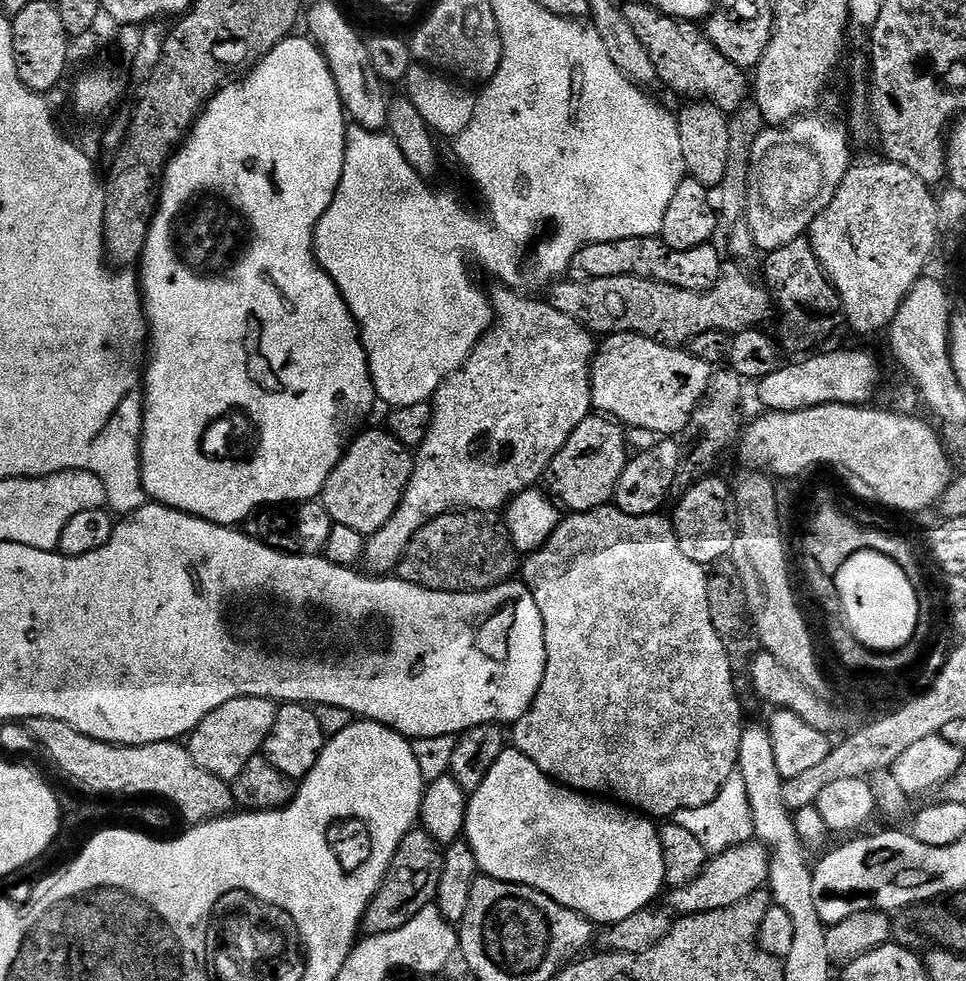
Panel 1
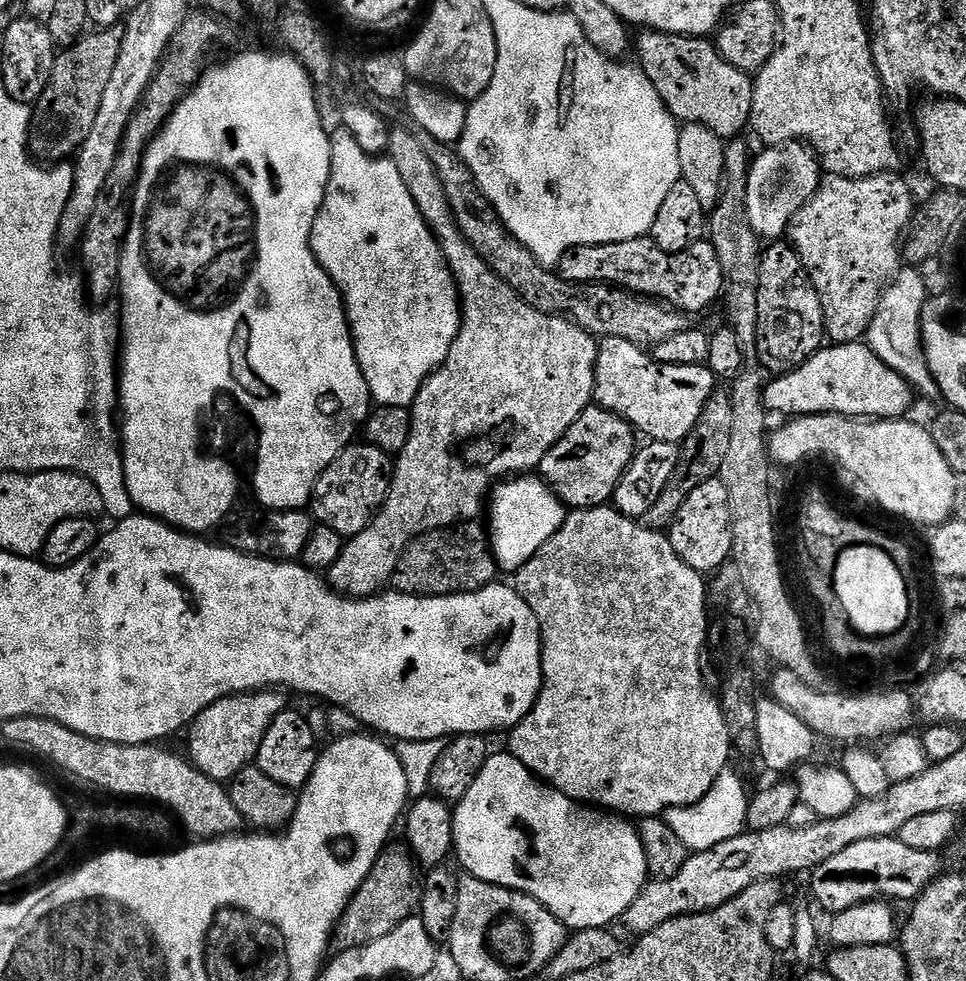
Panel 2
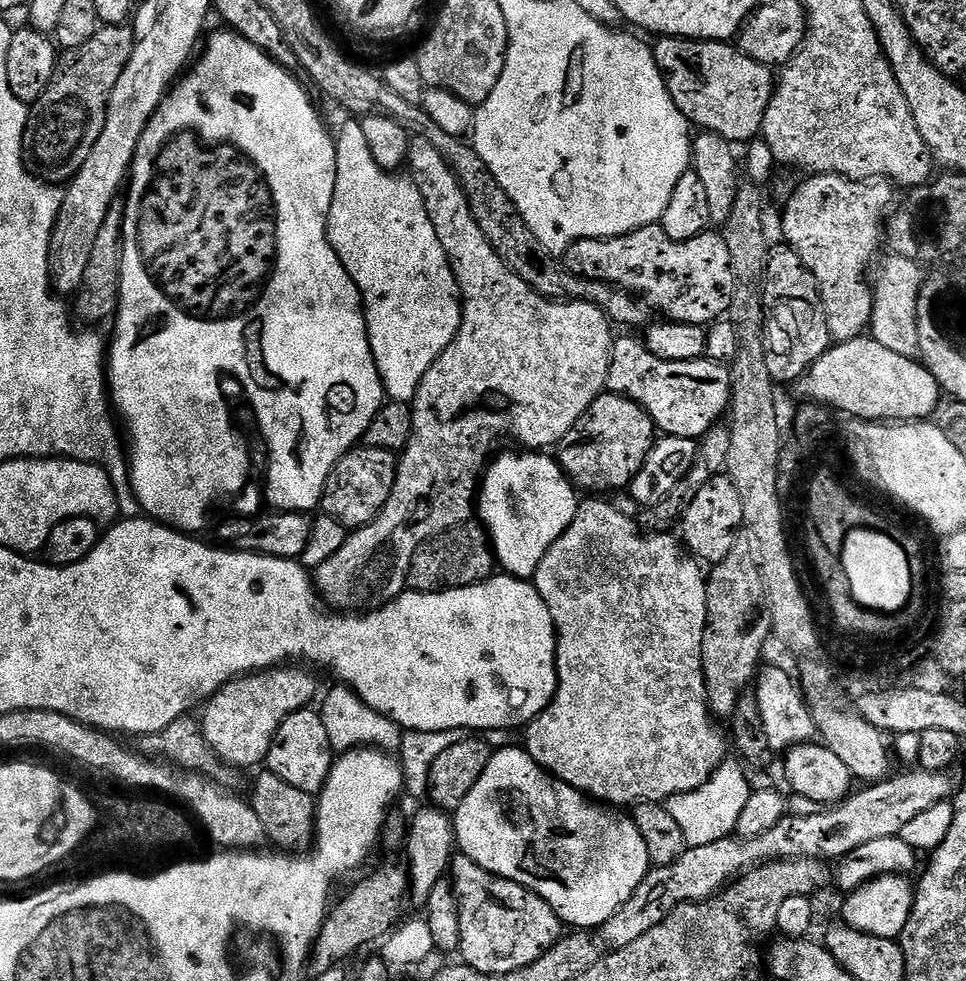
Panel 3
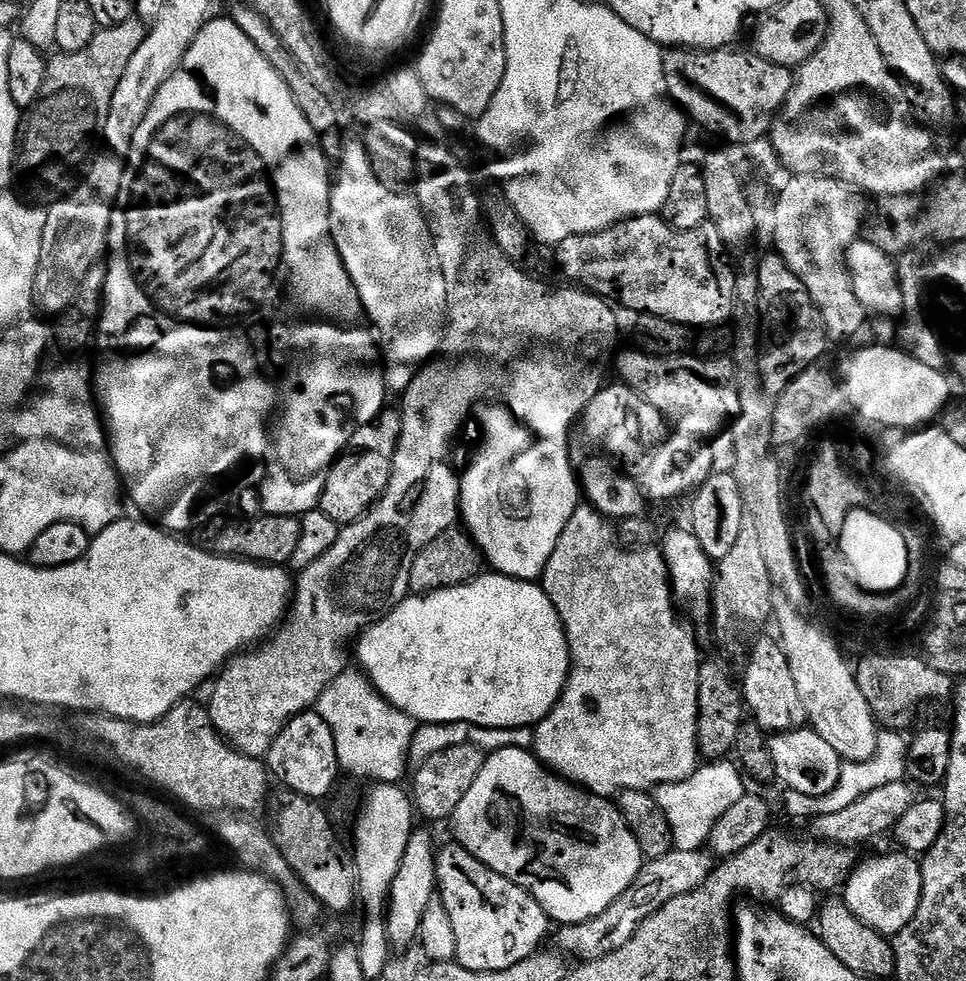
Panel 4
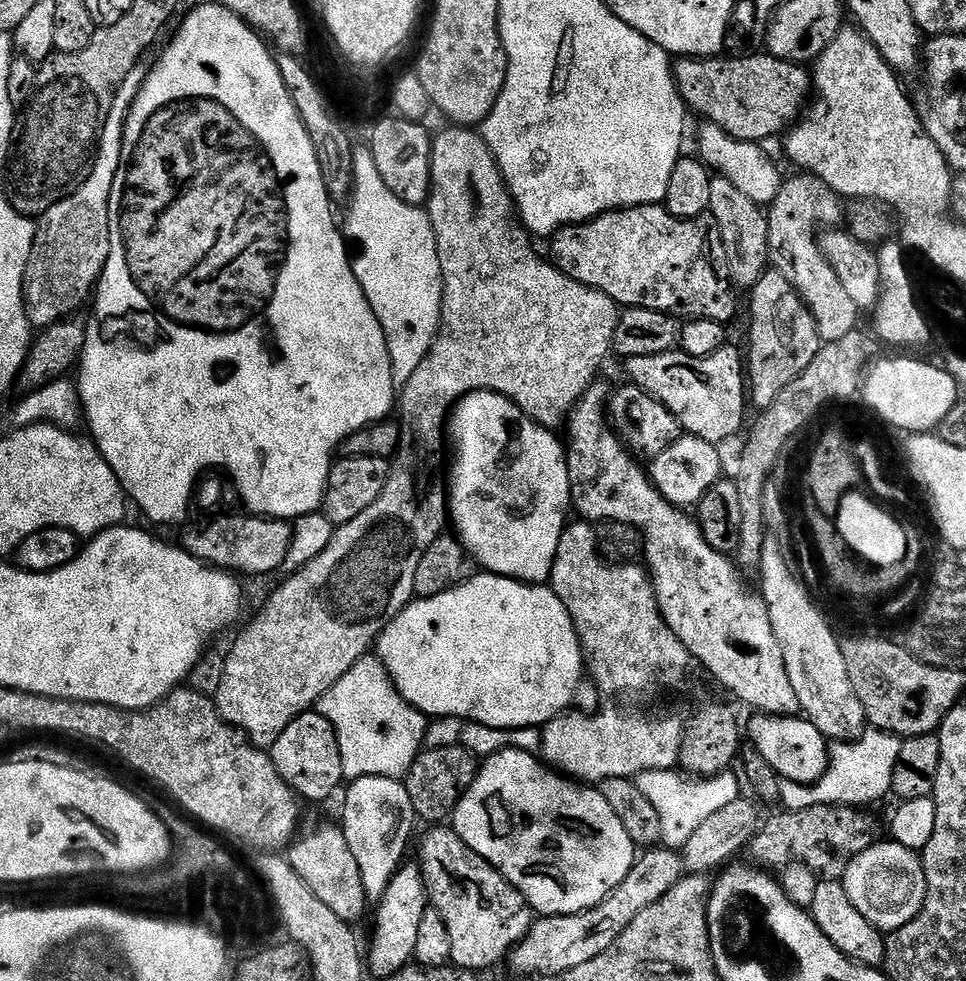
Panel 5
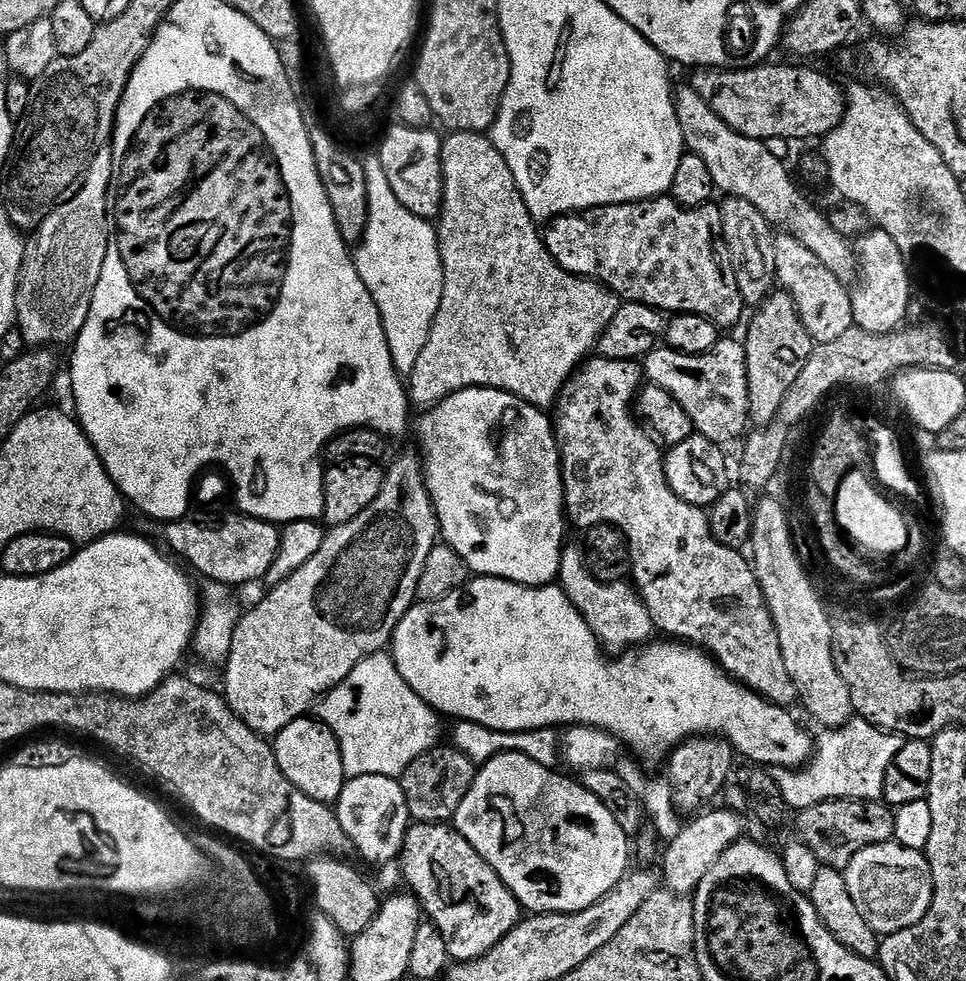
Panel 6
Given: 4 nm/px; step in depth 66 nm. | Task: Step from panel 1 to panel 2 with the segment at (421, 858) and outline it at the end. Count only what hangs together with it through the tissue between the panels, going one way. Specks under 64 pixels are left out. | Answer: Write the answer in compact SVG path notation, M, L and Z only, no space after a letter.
M407 843L395 844L384 849L371 875L340 919L334 933L334 944L339 951L345 952L370 942L378 942L378 938L386 938L390 930L398 930L402 922L417 915L422 897L422 877L416 873L418 860Z

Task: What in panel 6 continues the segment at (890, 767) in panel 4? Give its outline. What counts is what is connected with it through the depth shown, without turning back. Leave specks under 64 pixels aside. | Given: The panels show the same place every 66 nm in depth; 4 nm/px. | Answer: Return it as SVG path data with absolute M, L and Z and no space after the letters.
M853 718L840 728L819 734L814 744L814 759L807 766L771 769L789 809L803 810L827 800L880 800L884 795L886 770L894 762L894 754L898 754L901 737L878 729L863 718Z

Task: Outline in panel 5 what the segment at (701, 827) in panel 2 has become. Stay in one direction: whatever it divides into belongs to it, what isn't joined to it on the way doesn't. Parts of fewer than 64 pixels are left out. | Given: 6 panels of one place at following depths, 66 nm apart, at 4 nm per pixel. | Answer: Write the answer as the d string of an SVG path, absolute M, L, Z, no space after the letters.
M668 769L666 771L646 771L635 777L639 790L646 794L646 798L658 810L658 818L662 823L660 844L669 850L682 850L686 842L694 838L698 828L705 825L714 814L718 814L718 810L730 806L730 802L741 799L742 780L737 773L737 777L734 773L735 771L729 770L717 776L689 778L684 774L676 776L675 769Z

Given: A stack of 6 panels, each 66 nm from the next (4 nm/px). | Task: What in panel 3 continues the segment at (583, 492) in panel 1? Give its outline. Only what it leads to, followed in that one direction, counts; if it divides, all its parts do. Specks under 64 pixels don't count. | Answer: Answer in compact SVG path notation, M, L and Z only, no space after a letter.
M602 394L591 406L582 414L582 418L578 418L578 422L574 422L574 426L571 428L563 438L561 438L558 445L558 459L560 461L560 468L563 470L564 475L572 481L573 485L577 489L583 490L588 494L608 494L604 492L616 492L619 488L627 489L632 483L632 479L638 474L638 470L642 470L642 466L646 462L646 458L650 454L650 450L656 445L658 439L658 429L656 423L650 418L650 414L646 414L644 408L638 407L638 405L632 400L627 400L624 396L618 396L615 394Z

